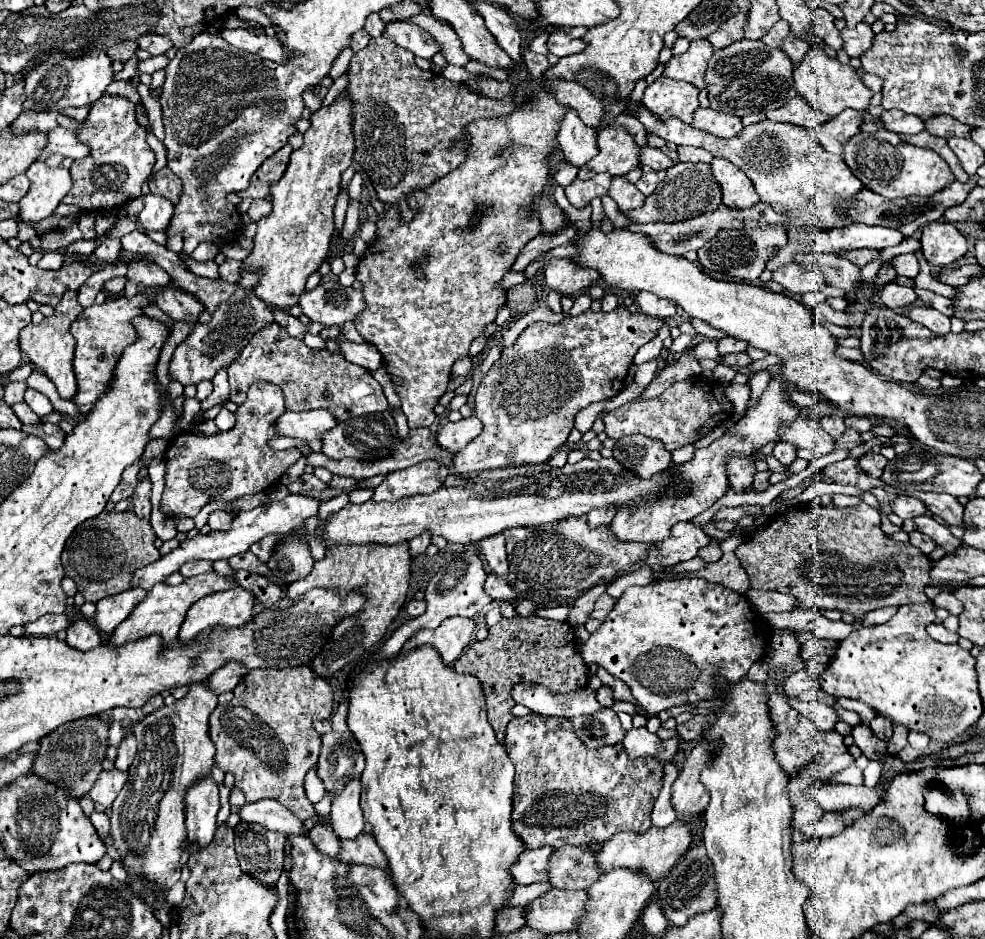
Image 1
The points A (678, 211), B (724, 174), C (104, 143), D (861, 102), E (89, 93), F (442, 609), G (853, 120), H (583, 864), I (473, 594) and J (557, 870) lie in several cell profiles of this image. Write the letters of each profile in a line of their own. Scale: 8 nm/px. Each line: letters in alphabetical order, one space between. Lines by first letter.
A
B
C
D
E
F I
G
H J

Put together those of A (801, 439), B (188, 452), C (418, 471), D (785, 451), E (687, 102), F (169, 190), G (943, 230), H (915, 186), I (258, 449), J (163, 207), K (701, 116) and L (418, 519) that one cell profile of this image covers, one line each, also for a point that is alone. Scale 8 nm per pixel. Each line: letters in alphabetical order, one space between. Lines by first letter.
A
B I
C
D
E
F
G
H
J
K
L

